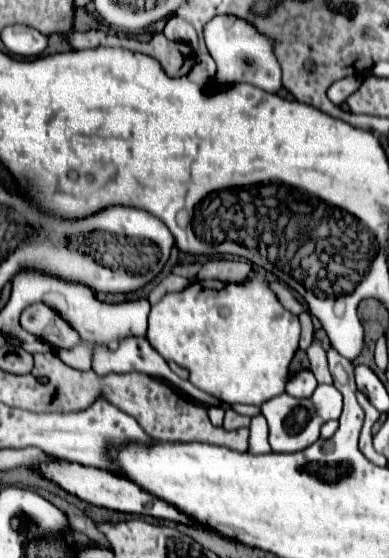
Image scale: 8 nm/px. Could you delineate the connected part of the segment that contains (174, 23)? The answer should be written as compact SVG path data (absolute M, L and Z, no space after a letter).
M172 16L172 18L166 22L164 36L166 36L168 40L184 42L184 44L192 46L194 52L198 50L198 34L196 34L196 30L192 28L192 24L188 24L186 20L182 20L180 16Z

